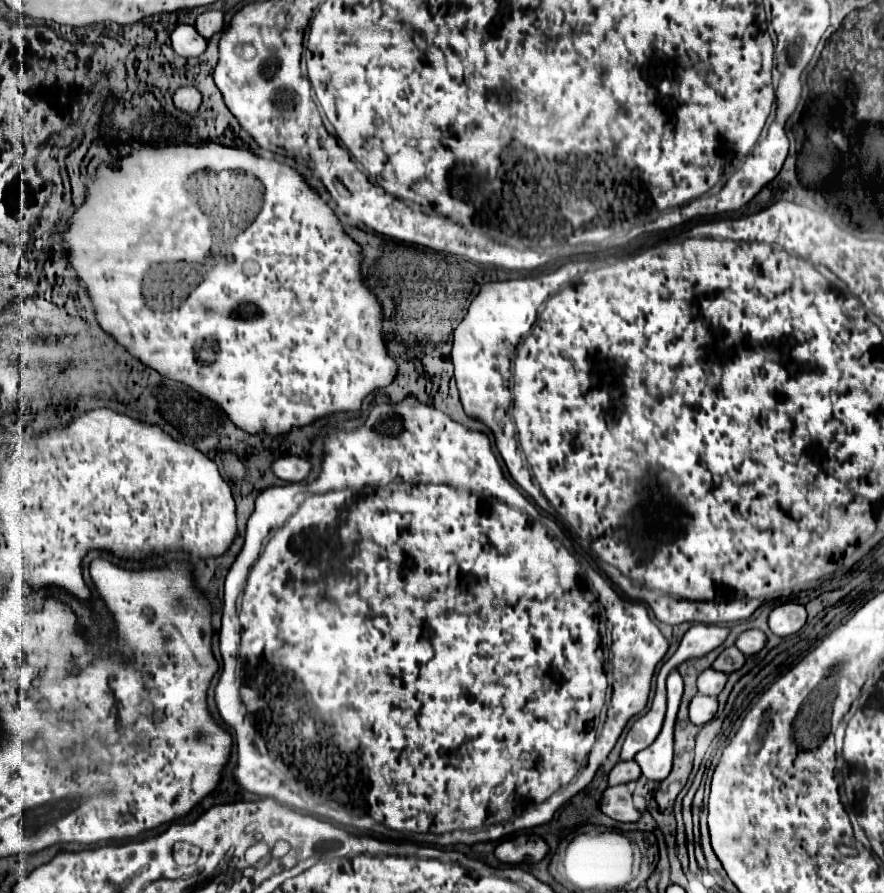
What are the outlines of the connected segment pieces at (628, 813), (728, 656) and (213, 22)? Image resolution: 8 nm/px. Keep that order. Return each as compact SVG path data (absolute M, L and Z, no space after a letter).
M626 784L606 788L602 794L600 808L604 814L608 814L610 818L618 822L638 822L640 820L640 812L634 808L632 792L628 790Z
M730 646L730 648L722 650L722 654L716 658L716 662L712 666L730 674L734 670L740 670L744 666L744 660L746 660L744 654L736 646Z
M216 10L200 14L198 20L196 20L196 30L198 30L206 40L210 40L216 32L220 32L222 26L224 26L224 14L222 14L222 12L216 12Z

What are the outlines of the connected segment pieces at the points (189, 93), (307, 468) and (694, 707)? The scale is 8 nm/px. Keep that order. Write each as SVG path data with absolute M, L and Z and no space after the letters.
M182 86L176 90L176 108L182 112L196 112L200 106L200 92L194 86Z
M284 456L272 464L272 472L286 482L304 482L312 472L312 464L306 458Z
M696 694L690 702L690 722L696 724L696 726L704 726L706 722L710 722L714 718L716 710L718 710L716 698Z

